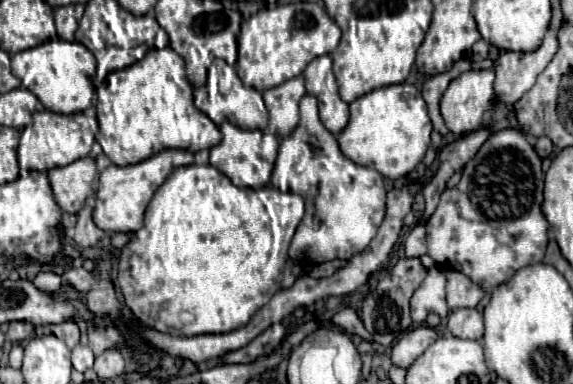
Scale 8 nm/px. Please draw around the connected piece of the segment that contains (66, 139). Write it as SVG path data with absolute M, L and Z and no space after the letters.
M49 110L35 112L31 126L27 126L21 134L17 158L21 170L47 172L57 166L67 166L79 158L91 154L95 138L89 130L89 122L83 112L77 114L55 114Z

